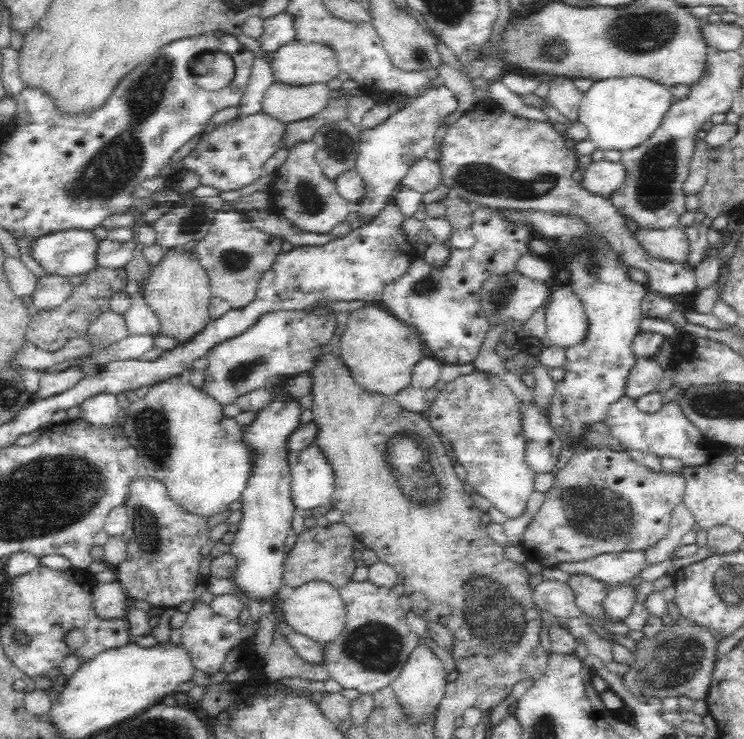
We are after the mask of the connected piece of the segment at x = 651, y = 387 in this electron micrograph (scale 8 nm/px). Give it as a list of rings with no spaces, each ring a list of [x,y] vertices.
[[[636,357],[627,376],[625,395],[637,399],[639,396],[660,390],[660,382],[666,375],[654,357]]]

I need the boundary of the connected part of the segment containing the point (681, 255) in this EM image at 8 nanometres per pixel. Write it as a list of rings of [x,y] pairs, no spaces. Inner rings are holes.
[[[636,225],[630,228],[631,235],[650,256],[658,260],[685,263],[687,240],[680,226],[652,229]]]

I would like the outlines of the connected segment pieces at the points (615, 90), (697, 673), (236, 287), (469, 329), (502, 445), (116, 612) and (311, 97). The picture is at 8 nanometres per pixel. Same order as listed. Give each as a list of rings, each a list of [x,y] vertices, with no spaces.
[[[644,76],[598,80],[583,92],[577,119],[588,127],[588,136],[598,148],[624,152],[648,140],[670,108],[672,96],[668,87]]]
[[[682,615],[678,620],[673,620],[670,626],[665,626],[652,636],[642,636],[636,642],[636,648],[632,653],[633,660],[626,664],[627,669],[624,674],[621,674],[619,679],[624,685],[624,688],[636,698],[680,698],[686,696],[690,700],[704,700],[710,690],[712,684],[712,674],[716,666],[716,654],[718,654],[718,644],[720,644],[720,636],[716,631],[708,625],[696,623],[694,619],[688,619]]]
[[[218,210],[211,229],[204,238],[194,242],[190,252],[191,257],[205,268],[212,297],[226,300],[232,309],[246,307],[254,301],[257,285],[284,244],[284,238],[255,228],[247,218],[245,211]]]
[[[486,206],[474,207],[472,218],[471,230],[476,242],[470,248],[450,247],[450,260],[440,269],[430,266],[419,257],[408,268],[407,274],[384,288],[381,296],[382,306],[387,312],[410,328],[416,329],[420,341],[428,345],[436,359],[442,364],[464,365],[476,360],[490,331],[484,315],[480,313],[480,303],[477,300],[480,284],[492,274],[502,275],[512,272],[515,270],[515,262],[518,258],[531,251],[529,242],[533,239],[534,233],[529,226],[506,222],[501,214],[495,212],[495,209]]]
[[[474,370],[449,382],[439,391],[428,410],[431,427],[451,443],[456,458],[467,472],[467,482],[490,502],[490,506],[499,509],[509,519],[526,512],[530,495],[535,491],[533,478],[536,472],[526,464],[524,457],[525,438],[520,425],[519,402],[519,398],[498,375]]]
[[[117,580],[110,583],[95,583],[91,588],[91,603],[100,620],[125,618],[127,597]]]
[[[275,82],[265,90],[261,111],[283,123],[316,116],[330,100],[324,83],[288,86]]]

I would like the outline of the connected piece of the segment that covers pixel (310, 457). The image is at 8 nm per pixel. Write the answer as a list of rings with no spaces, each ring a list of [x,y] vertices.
[[[314,442],[298,451],[290,468],[291,499],[296,508],[312,510],[330,505],[335,490],[333,468]]]

